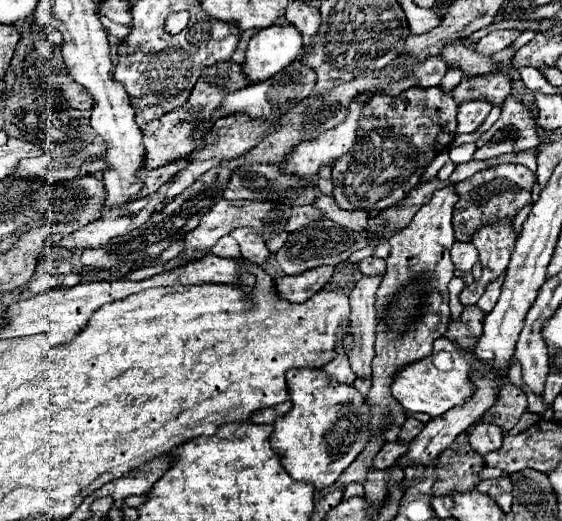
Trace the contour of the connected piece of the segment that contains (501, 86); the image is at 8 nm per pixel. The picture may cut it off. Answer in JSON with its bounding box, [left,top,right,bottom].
[453,48,515,108]

